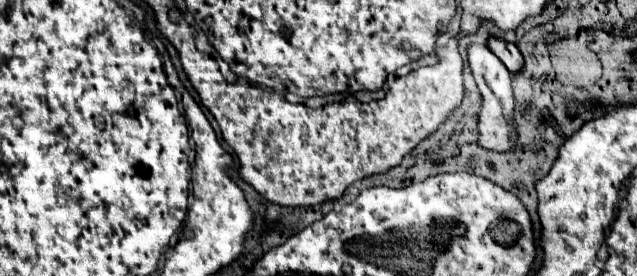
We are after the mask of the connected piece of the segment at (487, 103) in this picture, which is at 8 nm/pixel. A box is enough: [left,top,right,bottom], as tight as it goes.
[468,44,516,152]

